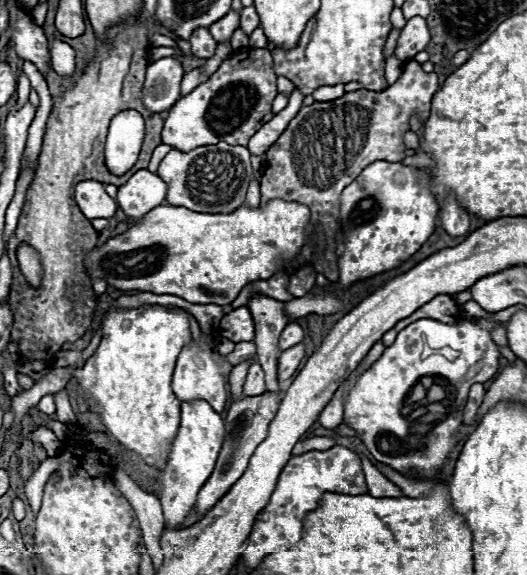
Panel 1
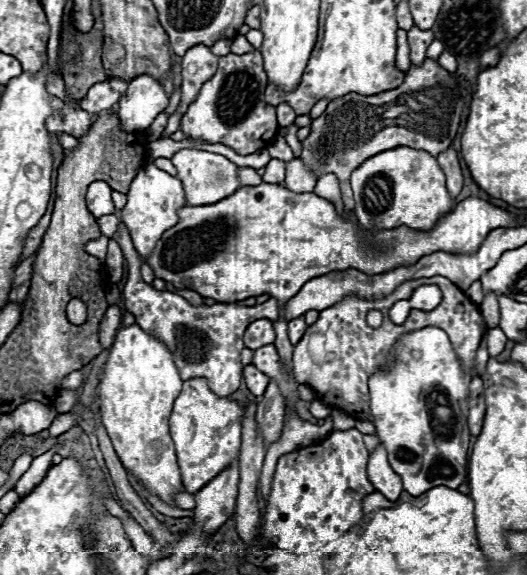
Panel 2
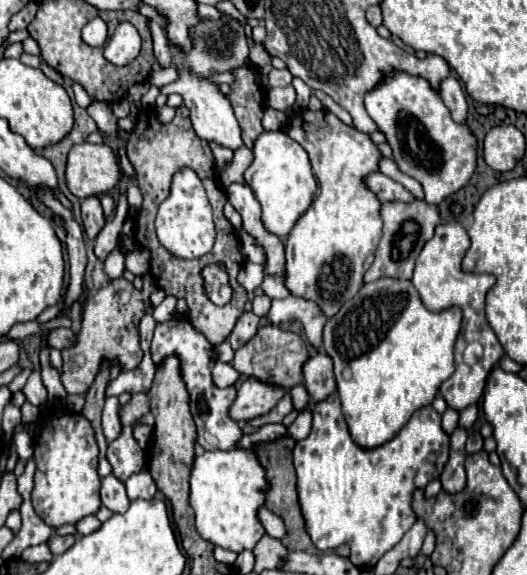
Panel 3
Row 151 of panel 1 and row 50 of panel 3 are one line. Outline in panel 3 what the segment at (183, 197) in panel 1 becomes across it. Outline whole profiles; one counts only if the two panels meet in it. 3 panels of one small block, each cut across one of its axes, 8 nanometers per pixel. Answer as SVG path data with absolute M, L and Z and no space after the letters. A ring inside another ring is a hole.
M226 16L222 20L202 20L200 26L192 28L192 42L194 48L184 54L176 46L170 44L174 62L180 66L180 80L160 88L162 94L168 96L172 93L180 94L184 98L186 108L190 110L190 120L198 138L206 142L216 142L222 148L238 150L244 142L240 138L240 126L234 118L232 106L224 94L218 92L216 84L208 82L206 76L212 72L228 72L236 66L242 66L248 60L248 40L244 36L242 26L238 20Z

